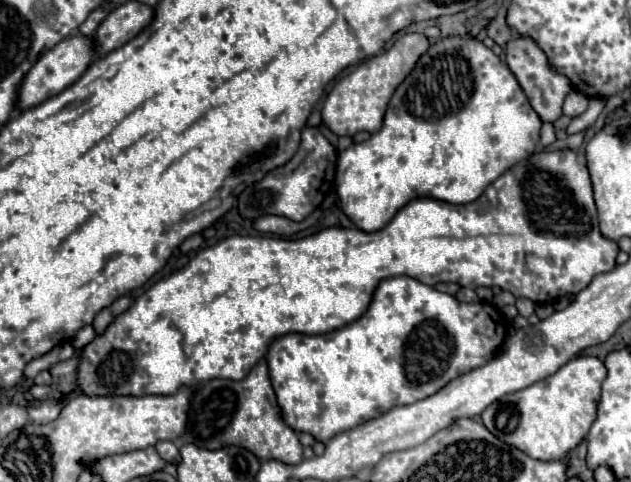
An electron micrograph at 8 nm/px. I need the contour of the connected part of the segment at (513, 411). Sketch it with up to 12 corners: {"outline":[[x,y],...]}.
{"outline":[[597,357],[491,403],[483,425],[555,461],[589,433]]}

